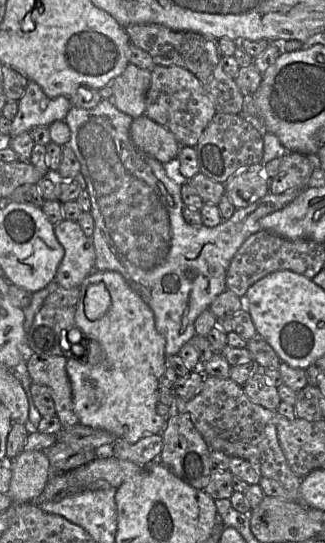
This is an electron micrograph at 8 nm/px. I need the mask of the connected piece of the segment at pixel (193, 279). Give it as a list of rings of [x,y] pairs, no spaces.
[[[113,94],[91,109],[72,106],[64,120],[71,133],[68,145],[80,162],[90,195],[90,213],[94,219],[92,241],[96,255],[94,270],[115,271],[124,277],[153,311],[155,327],[166,340],[166,356],[176,355],[196,334],[196,318],[209,308],[219,294],[227,290],[226,274],[230,262],[244,241],[262,230],[260,219],[282,209],[305,188],[292,188],[281,194],[267,193],[249,206],[236,209],[230,219],[217,226],[191,226],[182,214],[185,205],[181,197],[181,185],[168,177],[161,162],[133,143],[130,127],[134,119],[114,106]]]

